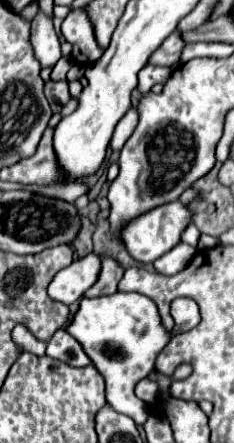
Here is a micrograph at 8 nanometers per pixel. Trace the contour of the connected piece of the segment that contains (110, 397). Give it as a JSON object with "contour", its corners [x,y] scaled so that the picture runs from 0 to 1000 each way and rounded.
{"contour":[[[487,661],[410,675],[350,675],[342,698],[316,711],[282,747],[350,779],[368,801],[393,810],[393,824],[427,837],[453,860],[453,905],[462,914],[573,946],[581,959],[624,955],[632,919],[581,901],[573,874],[615,856],[650,833],[667,801],[709,783],[735,747],[718,752],[684,725],[675,693],[650,675],[598,661]]]}

